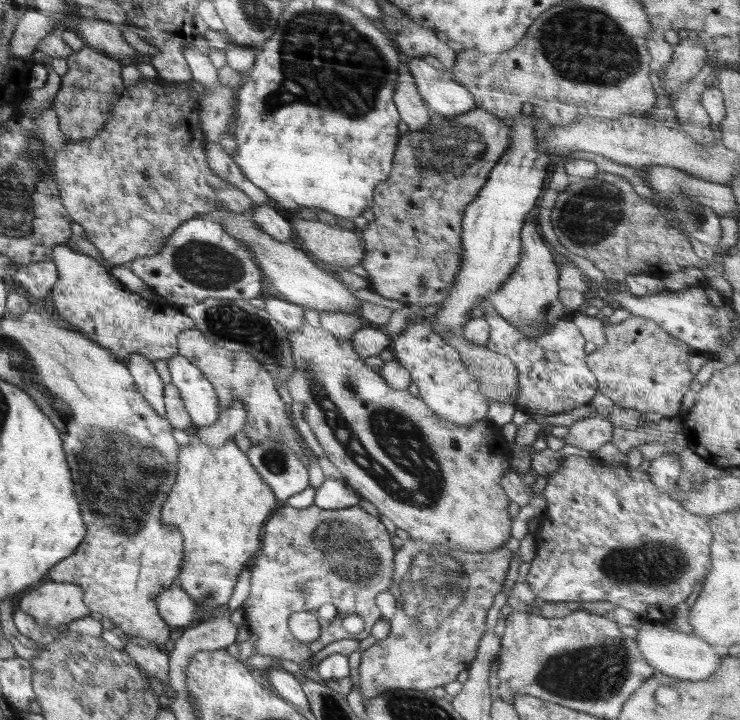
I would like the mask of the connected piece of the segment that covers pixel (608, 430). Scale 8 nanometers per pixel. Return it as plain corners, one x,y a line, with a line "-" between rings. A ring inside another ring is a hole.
598,412
573,422
569,429
570,432
563,441
590,453
610,443
613,435
613,426
608,416
600,415

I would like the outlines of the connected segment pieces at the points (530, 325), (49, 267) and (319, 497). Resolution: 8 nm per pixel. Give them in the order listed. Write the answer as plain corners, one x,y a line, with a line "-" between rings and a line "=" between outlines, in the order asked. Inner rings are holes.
537,218
525,220
521,230
521,253
514,272
495,290
487,294
494,310
516,326
524,336
538,338
548,332
558,320
572,316
559,299
559,266
553,248
545,241
=
50,260
17,267
8,283
9,287
22,288
30,299
35,299
46,297
57,280
56,263
=
326,479
320,487
315,488
314,505
323,509
342,509
358,505
361,497
349,487
343,480

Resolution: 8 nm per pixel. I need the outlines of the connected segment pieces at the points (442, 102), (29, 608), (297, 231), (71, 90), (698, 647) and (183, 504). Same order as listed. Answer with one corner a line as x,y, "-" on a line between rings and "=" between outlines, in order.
407,59
417,91
434,113
453,117
474,110
474,98
467,88
451,79
448,70
436,70
424,59
=
50,581
24,592
19,606
44,628
52,627
55,632
77,618
90,615
91,610
83,601
80,586
=
292,218
293,240
301,250
310,252
315,260
328,264
328,268
346,270
350,266
360,264
365,255
365,244
360,233
352,226
332,226
320,221
307,221
301,218
=
84,46
66,58
68,71
61,77
61,88
55,94
53,106
59,118
59,129
67,142
94,138
111,117
112,107
125,91
121,70
124,62
=
643,621
637,627
635,641
646,662
651,664
656,671
682,680
704,680
718,668
724,656
724,652
708,644
700,636
683,633
676,628
669,629
662,622
656,624
656,622
=
193,429
190,443
178,446
177,477
162,505
161,523
166,530
175,528
182,535
183,559
174,585
190,596
204,620
216,616
220,606
230,600
240,572
252,563
253,555
261,548
260,526
273,514
276,506
278,502
272,489
238,448
234,438
220,448
212,448
202,443

